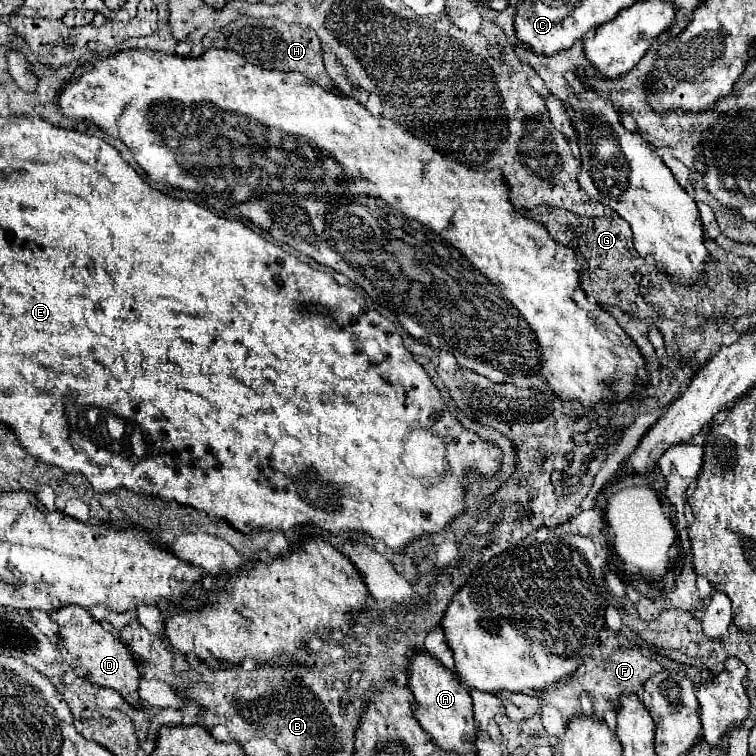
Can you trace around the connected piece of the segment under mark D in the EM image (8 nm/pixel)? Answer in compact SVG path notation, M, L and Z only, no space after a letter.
M62 606L62 610L54 610L54 614L50 616L60 626L58 636L62 640L62 648L68 654L72 654L72 658L76 658L80 666L88 670L88 682L116 690L130 706L138 708L140 706L140 696L138 696L140 672L136 668L136 662L130 650L124 644L120 644L120 640L114 634L106 632L102 624L98 624L82 606Z

